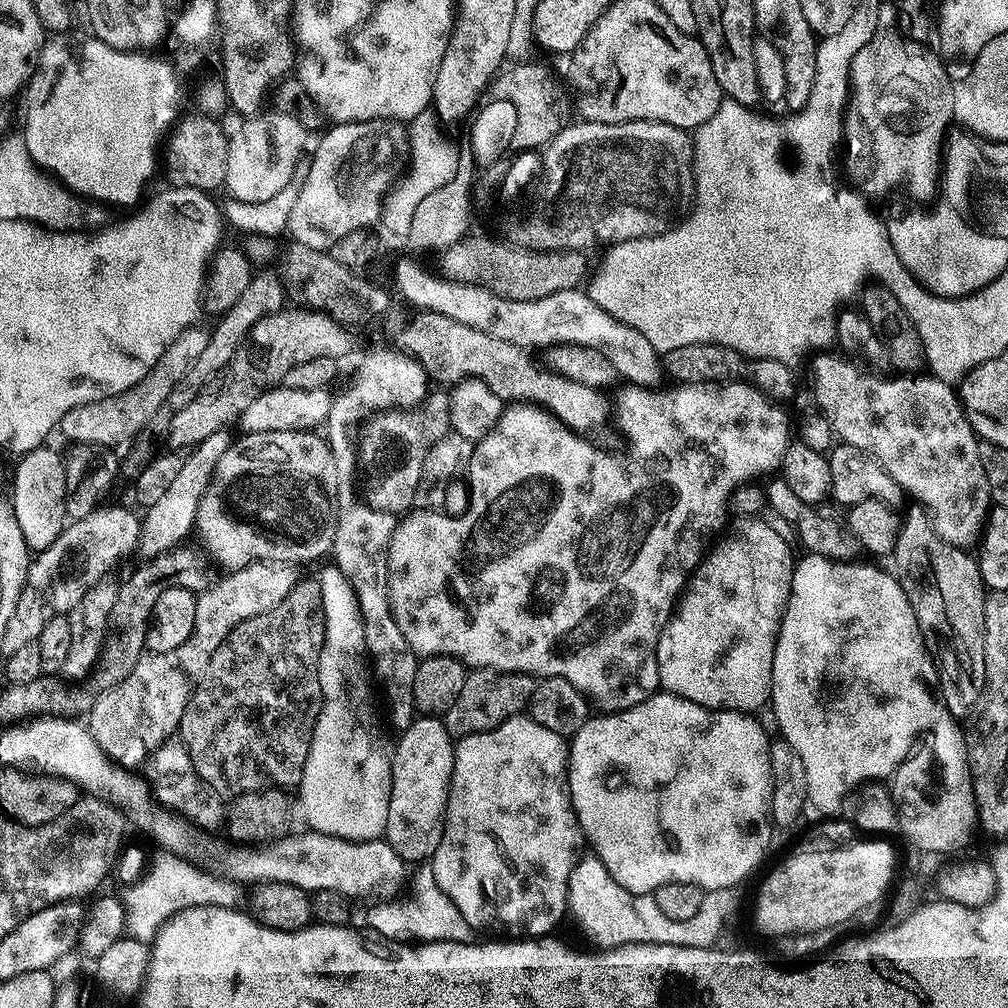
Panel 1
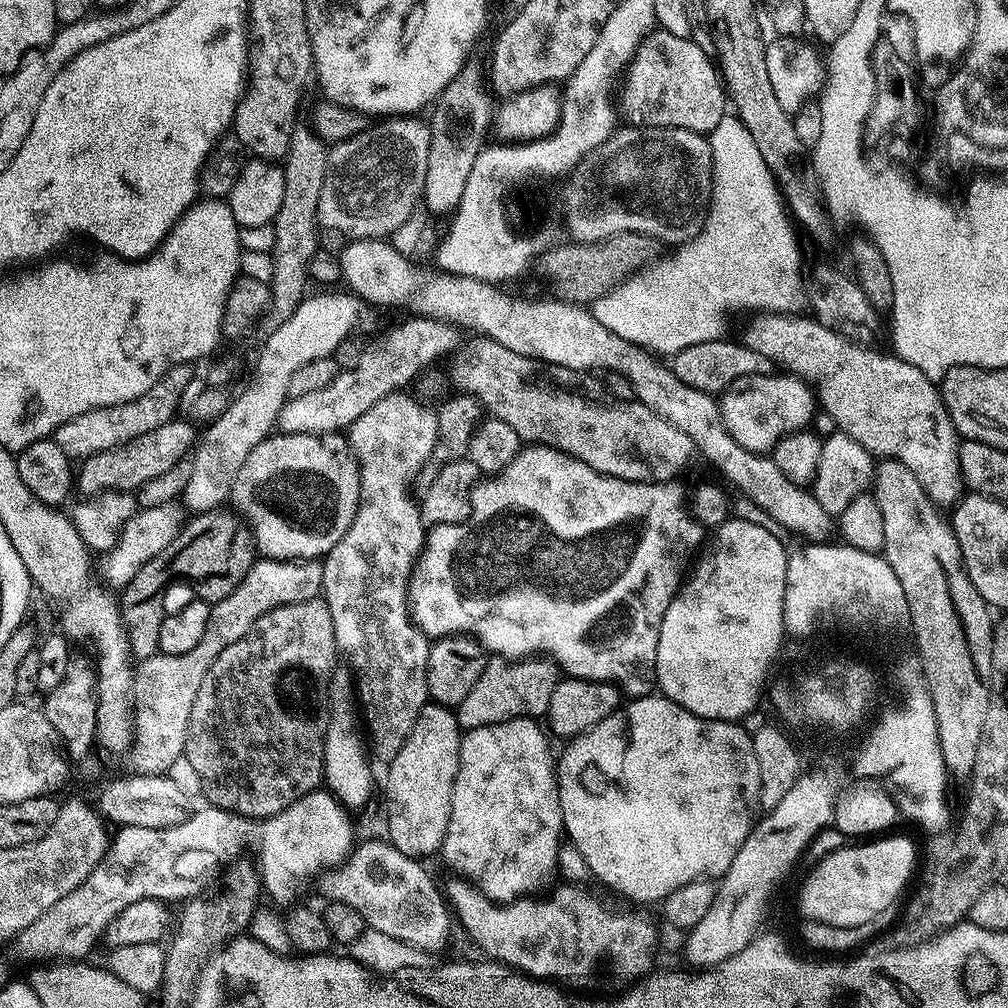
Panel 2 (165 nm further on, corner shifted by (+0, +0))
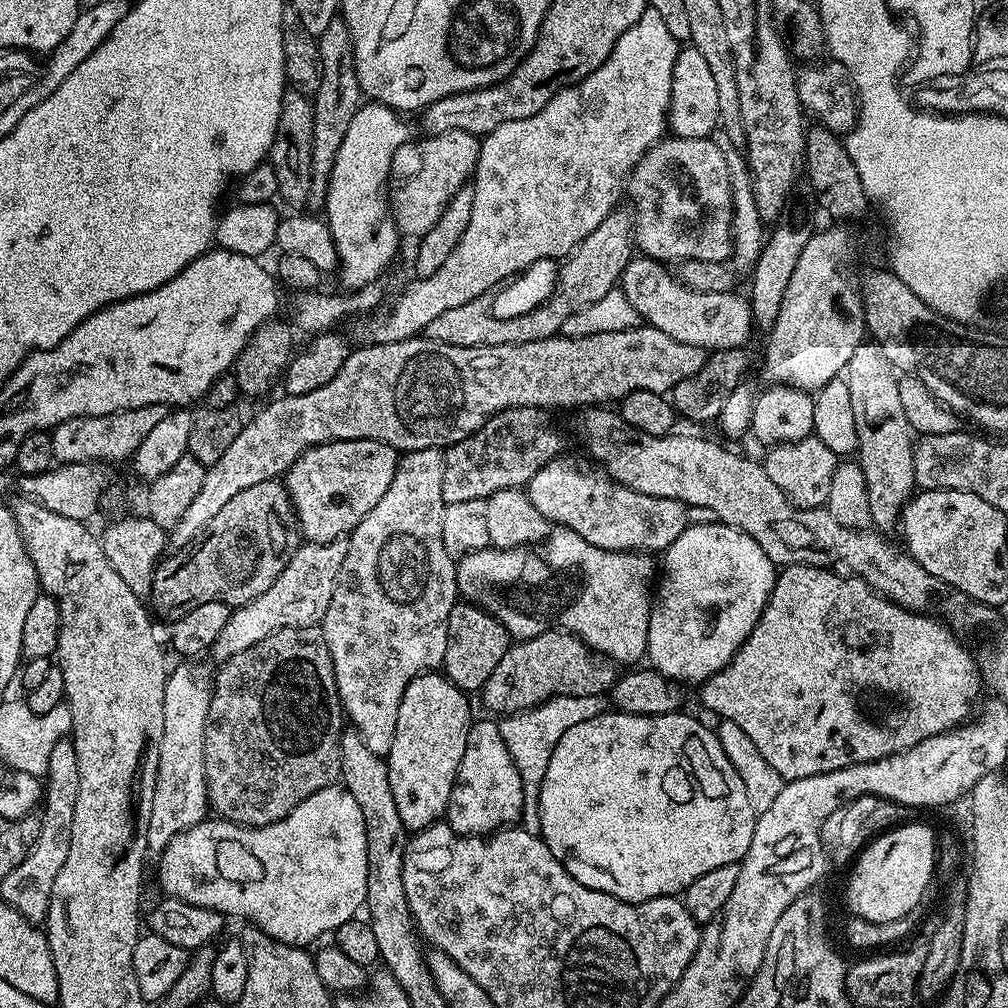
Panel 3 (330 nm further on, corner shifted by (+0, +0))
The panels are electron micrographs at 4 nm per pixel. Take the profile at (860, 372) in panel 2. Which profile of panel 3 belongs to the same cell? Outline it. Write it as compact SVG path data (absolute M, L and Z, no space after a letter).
M634 258L620 277L619 287L651 327L670 334L686 346L698 346L709 353L744 348L754 331L752 307L742 295L731 292L703 292L690 290L680 283L663 263L651 258Z

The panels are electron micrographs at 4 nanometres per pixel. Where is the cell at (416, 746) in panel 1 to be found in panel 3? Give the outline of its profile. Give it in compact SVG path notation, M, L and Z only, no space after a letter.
M429 670L423 672L421 676L415 676L410 682L410 686L406 686L406 694L402 694L402 706L398 708L398 726L394 730L394 746L390 746L386 763L388 765L388 773L390 774L390 790L394 793L394 806L398 806L398 814L409 830L429 828L430 825L437 823L448 811L450 794L454 790L454 782L456 781L458 770L460 769L462 754L466 754L466 738L474 723L474 715L472 716L472 708L468 705L468 700L469 697L461 688L454 686L448 681L447 676L436 670Z

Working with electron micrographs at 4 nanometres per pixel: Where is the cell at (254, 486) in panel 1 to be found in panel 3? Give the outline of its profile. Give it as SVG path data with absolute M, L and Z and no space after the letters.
M335 440L307 448L282 477L291 507L296 513L296 524L304 531L303 539L310 544L325 544L351 534L358 522L362 522L362 518L366 518L366 514L378 506L382 494L386 494L390 482L394 482L398 465L400 456L397 449L377 440Z

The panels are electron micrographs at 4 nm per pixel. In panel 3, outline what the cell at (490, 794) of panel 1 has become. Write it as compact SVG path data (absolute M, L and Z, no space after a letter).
M477 719L469 730L466 754L462 754L454 790L450 794L446 822L461 836L491 834L505 826L515 825L520 811L526 808L518 766L514 766L510 750L506 750L499 723L492 720Z

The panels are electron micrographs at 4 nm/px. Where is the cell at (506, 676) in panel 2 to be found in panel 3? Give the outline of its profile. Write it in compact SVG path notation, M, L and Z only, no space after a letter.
M549 630L529 640L516 640L508 647L498 666L494 666L490 678L486 678L482 697L484 696L484 704L490 711L511 714L544 704L555 696L600 696L607 693L617 679L617 669L585 646L577 636L563 630Z

